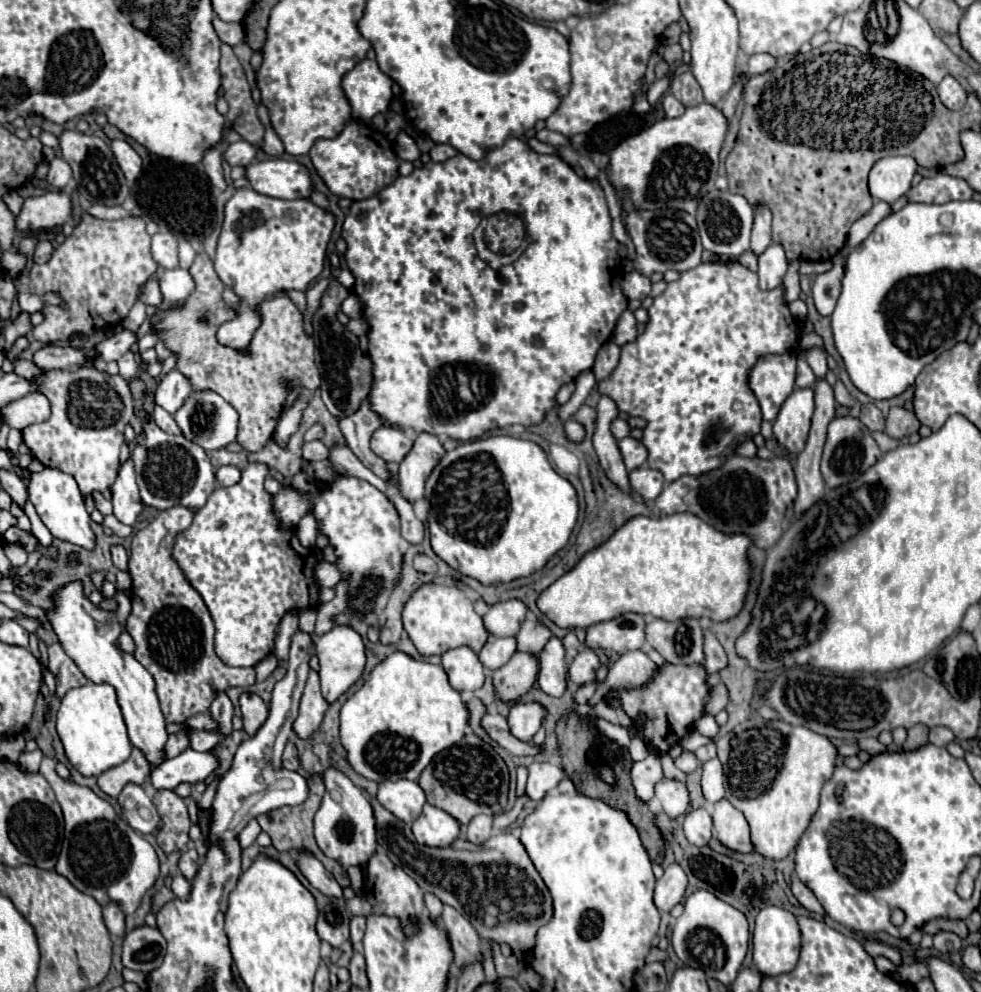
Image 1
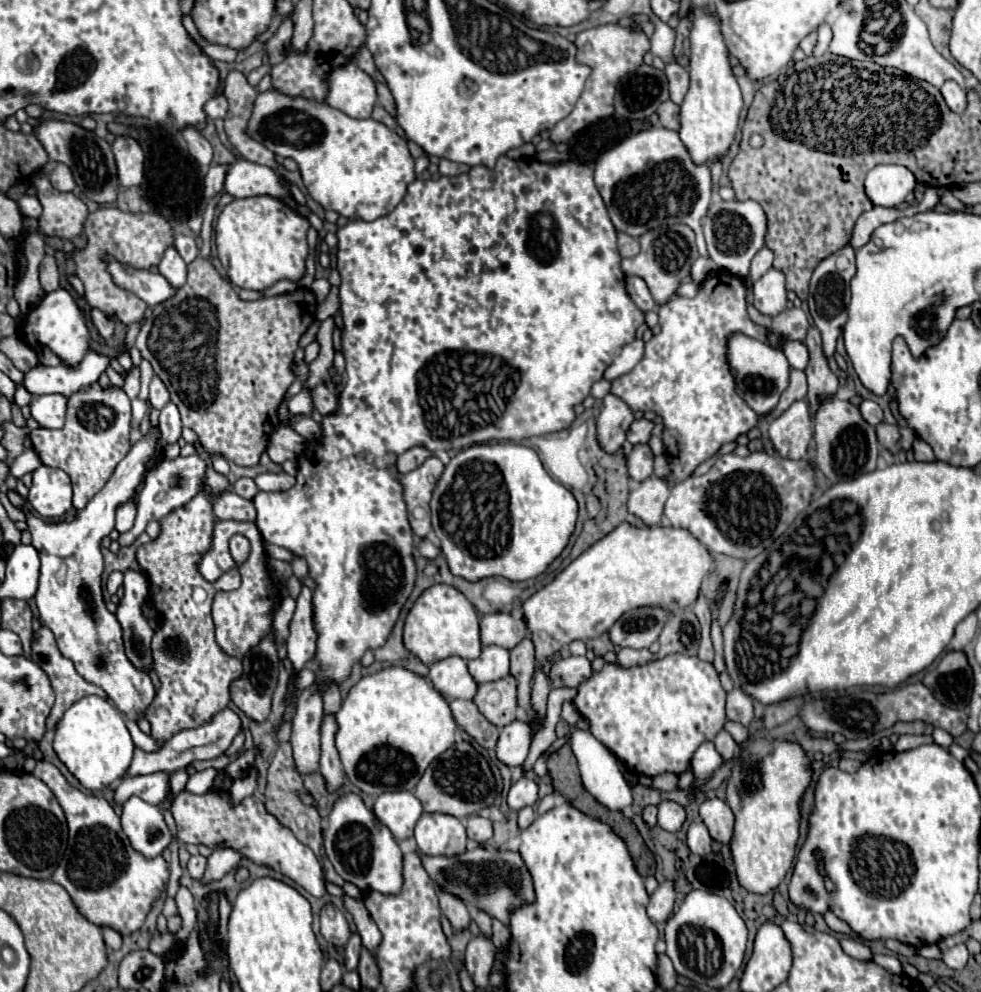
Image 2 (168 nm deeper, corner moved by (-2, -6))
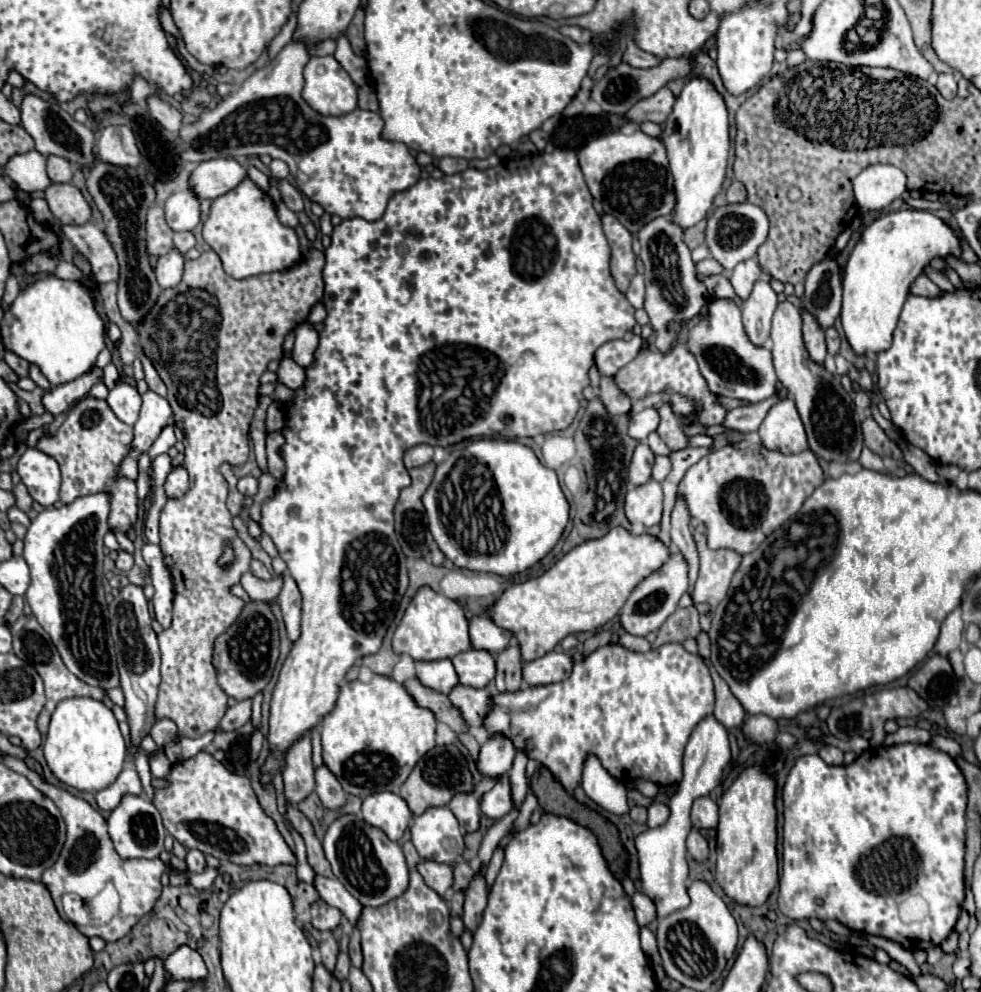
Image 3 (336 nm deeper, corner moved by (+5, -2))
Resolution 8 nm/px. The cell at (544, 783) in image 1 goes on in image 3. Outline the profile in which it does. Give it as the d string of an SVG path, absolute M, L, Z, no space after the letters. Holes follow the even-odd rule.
M508 776L498 778L494 788L482 796L480 810L484 816L498 820L512 810L512 796L510 796L510 782Z

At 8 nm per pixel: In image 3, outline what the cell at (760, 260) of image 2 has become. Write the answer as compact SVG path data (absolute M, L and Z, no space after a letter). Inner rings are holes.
M752 258L752 260L746 260L746 262L740 262L732 272L730 272L730 282L734 286L734 292L740 300L746 300L752 292L752 286L754 282L762 276L762 270L758 266L758 262Z

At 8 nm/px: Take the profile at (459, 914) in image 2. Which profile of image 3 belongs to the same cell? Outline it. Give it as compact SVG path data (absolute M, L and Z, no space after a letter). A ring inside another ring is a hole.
M420 860L416 870L420 872L420 876L424 878L424 882L438 892L440 896L444 896L444 892L452 886L452 868L448 864L438 864L438 862L428 862L428 860Z

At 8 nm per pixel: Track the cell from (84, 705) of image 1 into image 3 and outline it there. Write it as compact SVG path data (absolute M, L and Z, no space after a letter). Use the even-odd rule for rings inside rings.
M68 698L60 702L52 714L44 742L44 758L62 784L94 794L118 778L126 760L126 742L108 706L94 698Z

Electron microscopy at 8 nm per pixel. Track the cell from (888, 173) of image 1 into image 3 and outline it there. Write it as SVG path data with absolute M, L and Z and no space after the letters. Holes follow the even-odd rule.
M874 164L854 178L854 196L860 212L886 208L906 192L906 174L890 164Z

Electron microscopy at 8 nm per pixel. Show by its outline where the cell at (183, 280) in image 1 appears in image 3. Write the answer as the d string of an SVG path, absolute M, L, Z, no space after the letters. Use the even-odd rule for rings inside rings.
M86 222L82 226L60 224L60 230L72 242L72 246L80 254L84 254L90 260L90 264L94 266L92 276L90 276L92 290L98 290L106 282L118 280L116 252L110 246L106 234L94 222Z

